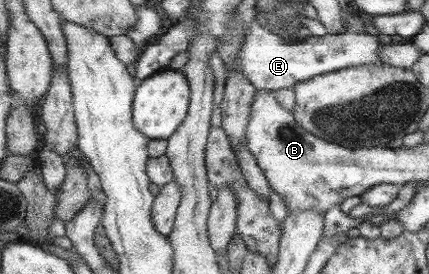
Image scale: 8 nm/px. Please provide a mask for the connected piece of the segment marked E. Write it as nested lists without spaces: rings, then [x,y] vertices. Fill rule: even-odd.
[[[259,19],[253,21],[249,29],[241,56],[237,56],[235,65],[239,71],[245,73],[245,77],[249,77],[249,81],[252,81],[258,90],[276,92],[287,87],[294,88],[301,81],[313,79],[324,73],[369,64],[381,66],[385,63],[381,59],[383,45],[375,31],[371,33],[347,31],[337,35],[326,33],[323,36],[305,33],[302,41],[288,42],[279,34],[270,31]]]

